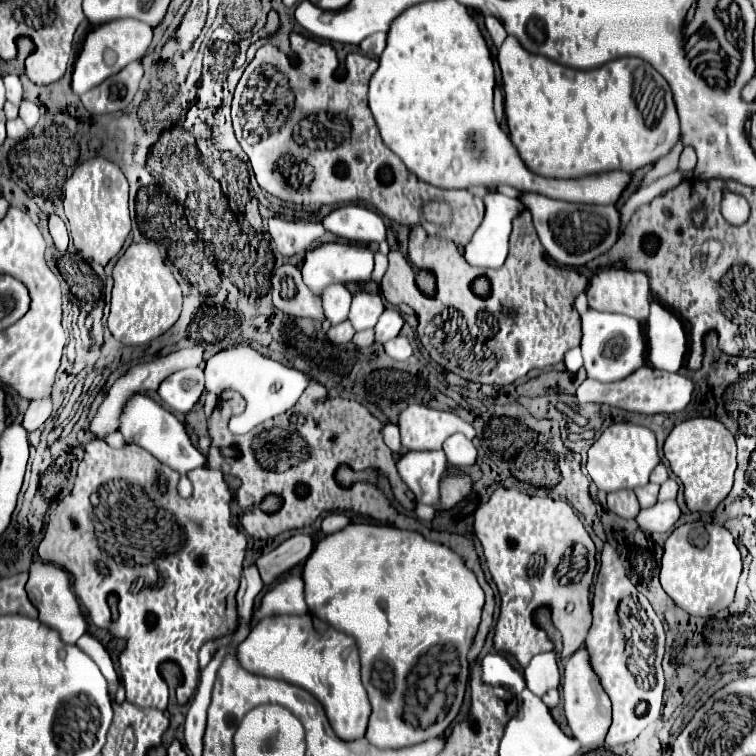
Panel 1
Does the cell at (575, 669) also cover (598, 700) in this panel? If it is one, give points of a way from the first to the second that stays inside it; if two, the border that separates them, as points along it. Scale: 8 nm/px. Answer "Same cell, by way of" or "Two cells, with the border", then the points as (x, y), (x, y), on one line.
Same cell, by way of (580, 690)

